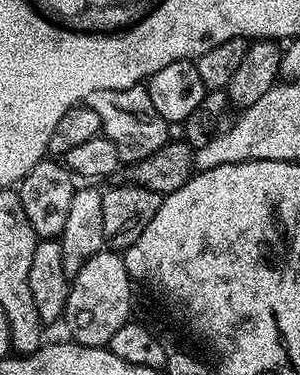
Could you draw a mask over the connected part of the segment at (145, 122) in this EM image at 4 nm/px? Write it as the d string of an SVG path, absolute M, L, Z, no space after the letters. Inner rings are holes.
M146 85L130 86L124 90L89 92L85 105L97 112L97 116L101 118L102 137L113 140L124 163L140 162L153 156L153 152L157 152L157 148L161 148L169 140L169 124L159 115L157 108L153 108L153 100L149 100Z

